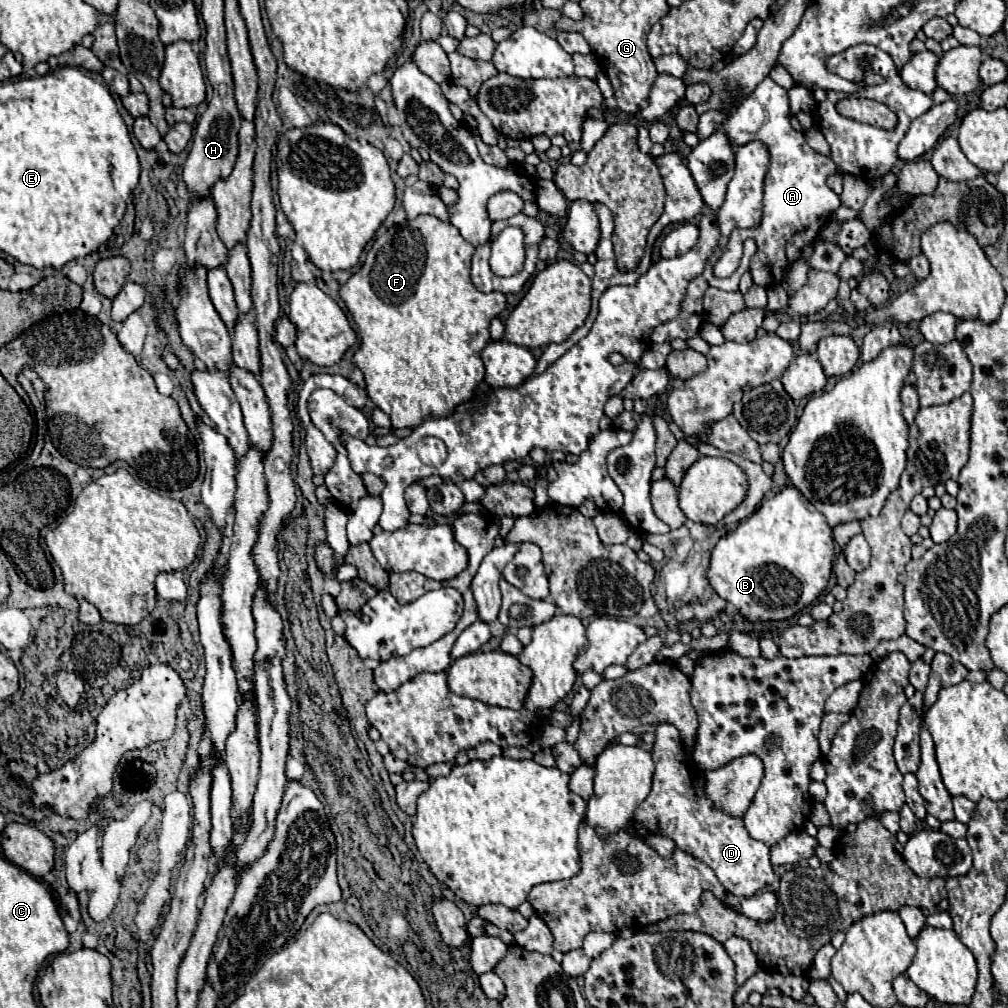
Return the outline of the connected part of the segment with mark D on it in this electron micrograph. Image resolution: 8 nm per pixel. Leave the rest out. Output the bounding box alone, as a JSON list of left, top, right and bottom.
[635,723,777,921]

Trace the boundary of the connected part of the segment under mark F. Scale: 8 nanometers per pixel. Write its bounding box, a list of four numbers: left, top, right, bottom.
[339,215,507,429]

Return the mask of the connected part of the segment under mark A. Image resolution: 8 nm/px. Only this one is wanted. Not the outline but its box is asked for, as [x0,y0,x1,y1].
[721,77,841,289]

